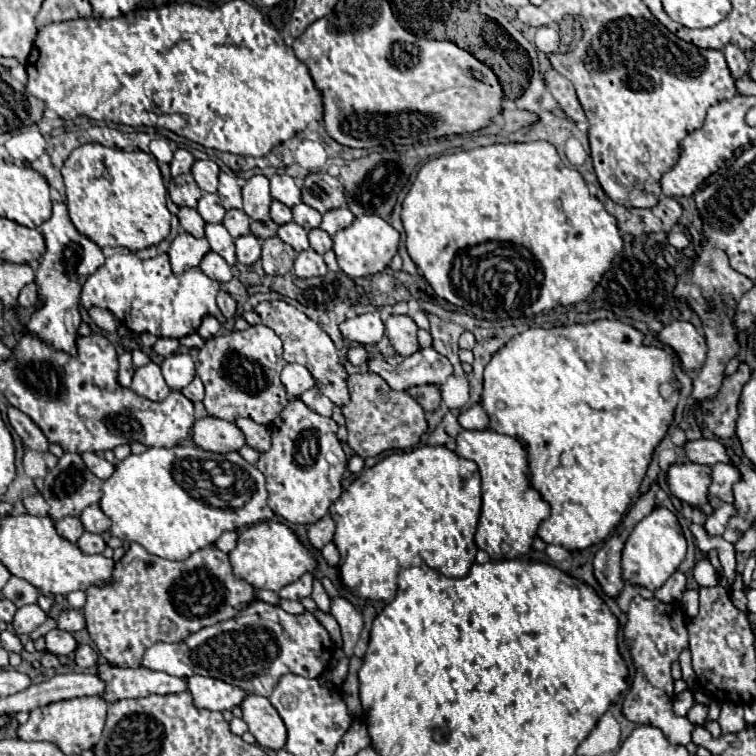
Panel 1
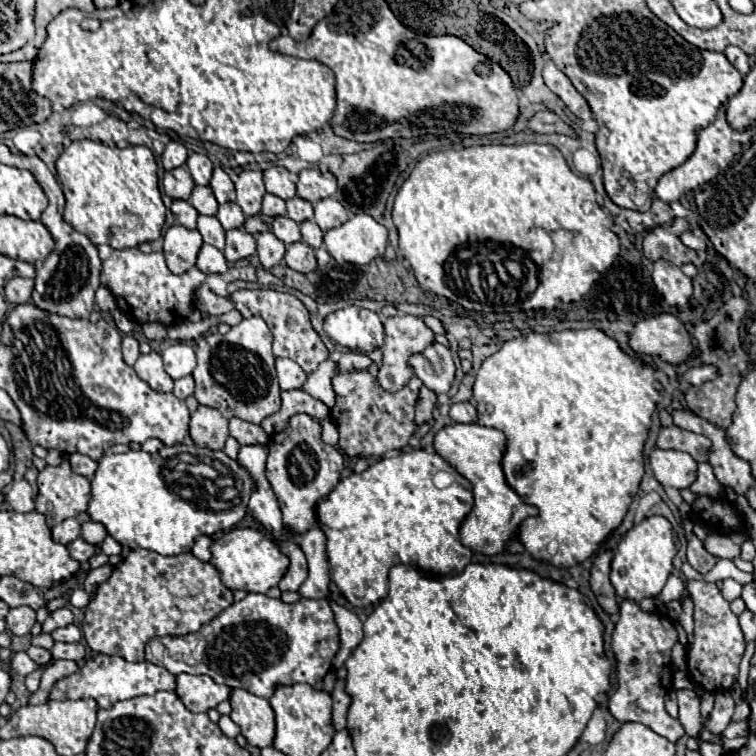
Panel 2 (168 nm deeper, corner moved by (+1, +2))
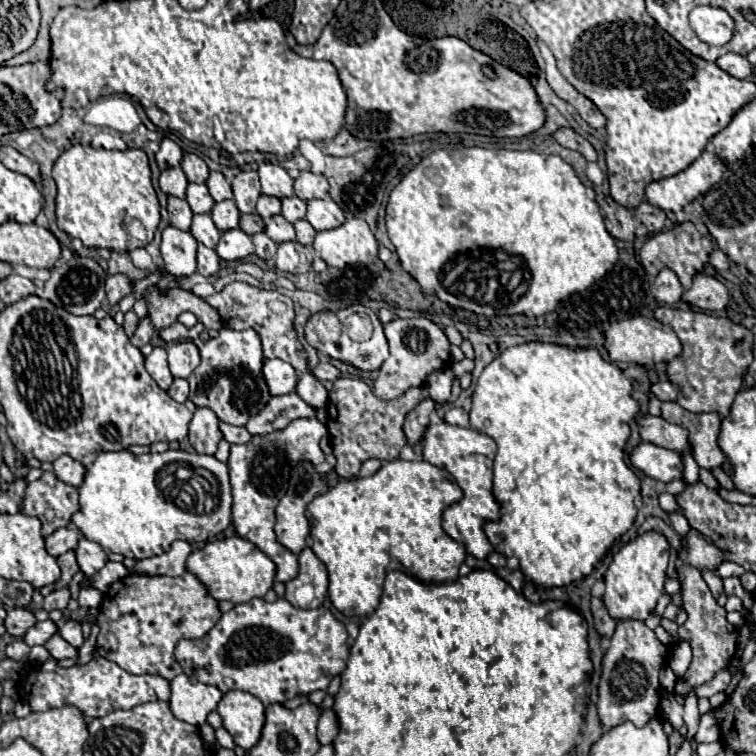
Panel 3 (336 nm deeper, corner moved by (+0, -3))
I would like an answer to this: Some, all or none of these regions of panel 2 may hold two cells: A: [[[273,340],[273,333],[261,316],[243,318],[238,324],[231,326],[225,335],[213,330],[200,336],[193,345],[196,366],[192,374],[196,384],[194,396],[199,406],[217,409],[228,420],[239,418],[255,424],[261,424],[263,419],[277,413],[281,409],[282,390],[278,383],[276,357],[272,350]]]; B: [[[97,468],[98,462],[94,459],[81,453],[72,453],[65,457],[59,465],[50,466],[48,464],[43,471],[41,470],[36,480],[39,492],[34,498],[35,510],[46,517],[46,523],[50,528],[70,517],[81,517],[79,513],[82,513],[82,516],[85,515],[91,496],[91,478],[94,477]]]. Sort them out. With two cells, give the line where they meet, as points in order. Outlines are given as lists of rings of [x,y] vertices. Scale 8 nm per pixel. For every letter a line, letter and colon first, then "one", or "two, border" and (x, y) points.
A: one
B: two, border (67, 457), (70, 466), (90, 480)

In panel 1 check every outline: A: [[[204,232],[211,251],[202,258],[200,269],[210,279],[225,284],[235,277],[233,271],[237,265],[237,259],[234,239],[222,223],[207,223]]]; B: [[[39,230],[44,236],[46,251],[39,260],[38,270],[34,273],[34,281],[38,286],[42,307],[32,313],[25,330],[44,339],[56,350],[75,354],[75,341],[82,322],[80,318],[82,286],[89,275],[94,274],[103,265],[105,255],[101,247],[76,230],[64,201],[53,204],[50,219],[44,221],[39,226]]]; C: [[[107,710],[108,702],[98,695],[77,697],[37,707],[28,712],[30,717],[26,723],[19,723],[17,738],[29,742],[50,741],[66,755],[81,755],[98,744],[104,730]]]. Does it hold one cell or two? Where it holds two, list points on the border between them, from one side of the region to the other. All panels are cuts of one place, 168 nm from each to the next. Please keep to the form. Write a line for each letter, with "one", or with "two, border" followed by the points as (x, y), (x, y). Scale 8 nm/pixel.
A: two, border (211, 250), (217, 252), (233, 268)
B: one
C: one

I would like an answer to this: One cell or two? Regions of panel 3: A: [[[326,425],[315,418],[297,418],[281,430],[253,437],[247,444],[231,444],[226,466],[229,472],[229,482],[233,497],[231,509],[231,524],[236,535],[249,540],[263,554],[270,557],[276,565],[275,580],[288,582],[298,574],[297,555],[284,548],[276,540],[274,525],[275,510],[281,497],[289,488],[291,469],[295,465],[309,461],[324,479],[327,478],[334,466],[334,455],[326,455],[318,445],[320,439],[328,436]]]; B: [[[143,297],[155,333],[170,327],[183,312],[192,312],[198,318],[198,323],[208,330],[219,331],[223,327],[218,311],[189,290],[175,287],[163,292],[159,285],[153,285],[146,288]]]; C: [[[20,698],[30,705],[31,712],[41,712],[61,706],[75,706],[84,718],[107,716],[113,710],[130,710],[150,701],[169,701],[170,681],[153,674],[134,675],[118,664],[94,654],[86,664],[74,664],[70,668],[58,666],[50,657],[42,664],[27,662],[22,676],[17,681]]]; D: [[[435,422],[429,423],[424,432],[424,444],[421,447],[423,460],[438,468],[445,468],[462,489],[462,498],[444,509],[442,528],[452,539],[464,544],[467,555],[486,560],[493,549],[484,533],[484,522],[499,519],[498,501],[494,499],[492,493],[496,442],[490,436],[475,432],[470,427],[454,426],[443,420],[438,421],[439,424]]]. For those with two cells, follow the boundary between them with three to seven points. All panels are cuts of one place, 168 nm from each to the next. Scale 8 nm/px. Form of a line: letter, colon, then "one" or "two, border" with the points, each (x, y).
A: one
B: one
C: one
D: one

